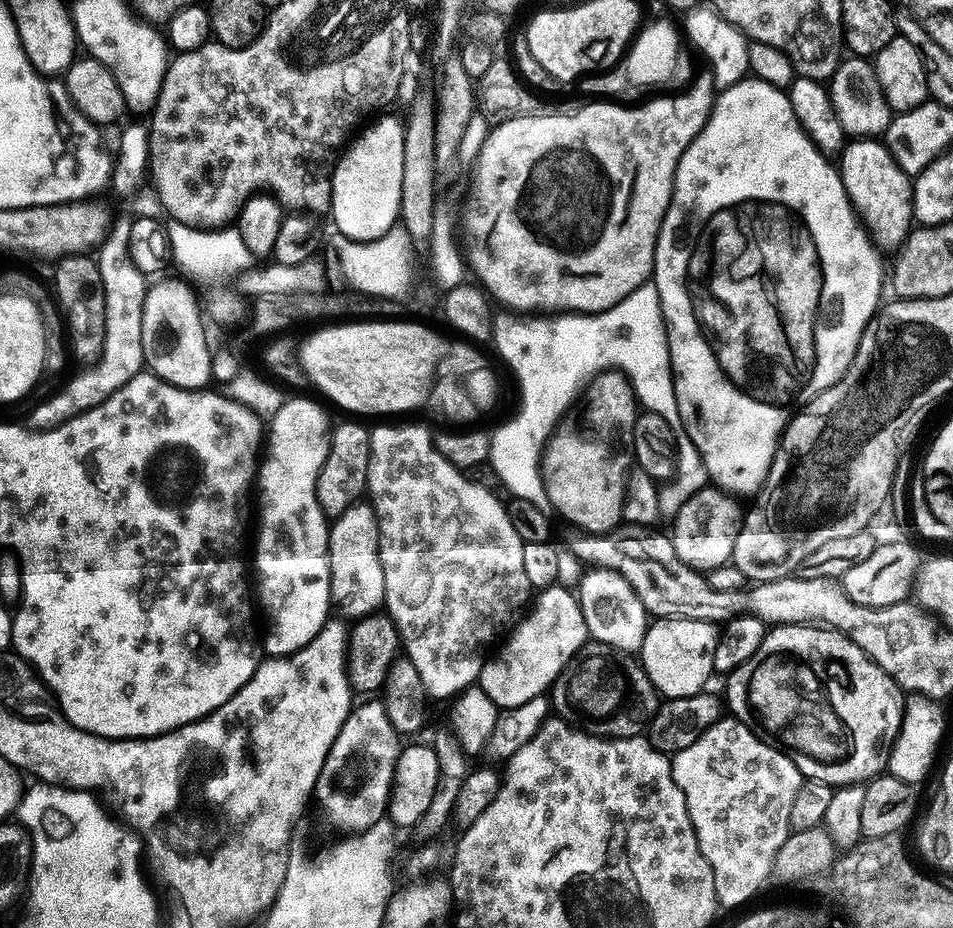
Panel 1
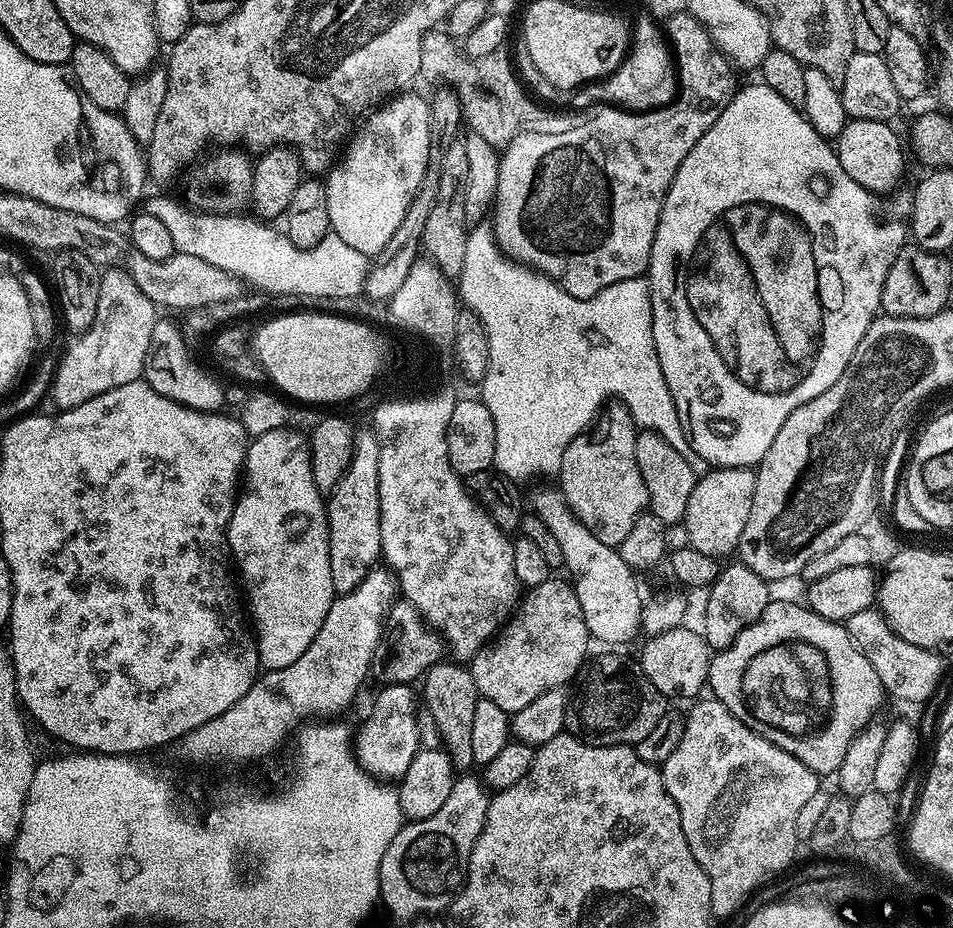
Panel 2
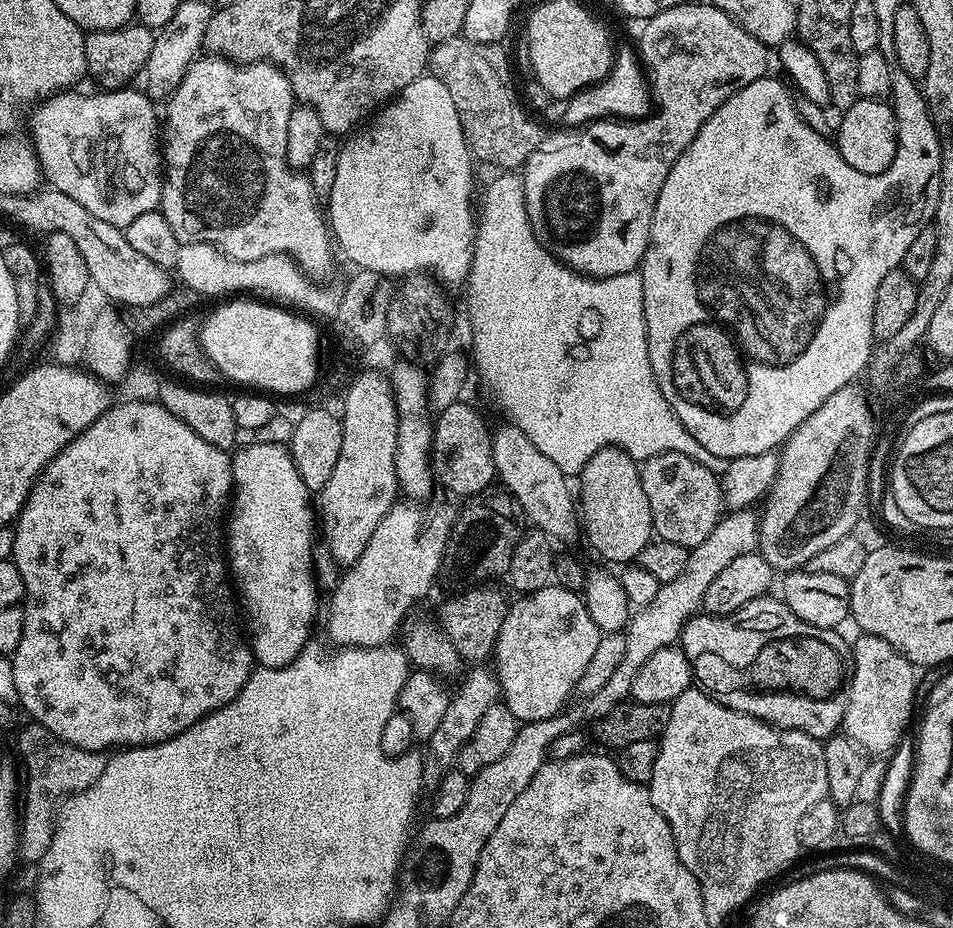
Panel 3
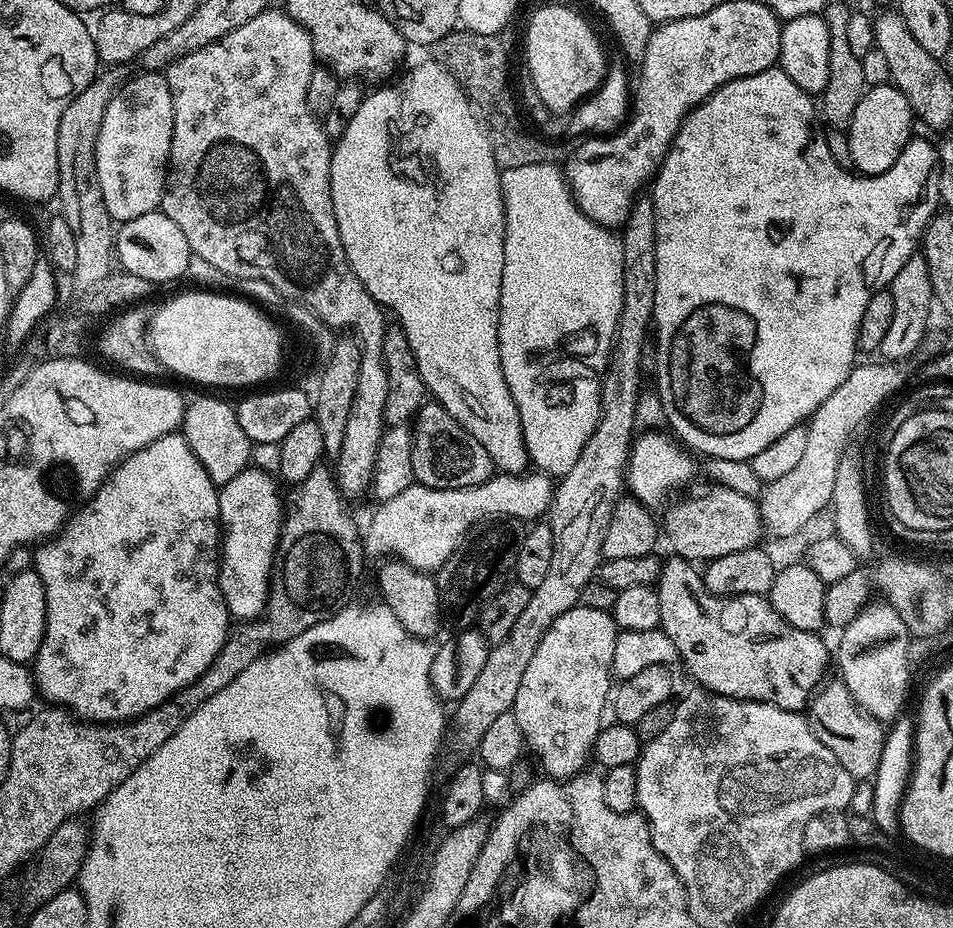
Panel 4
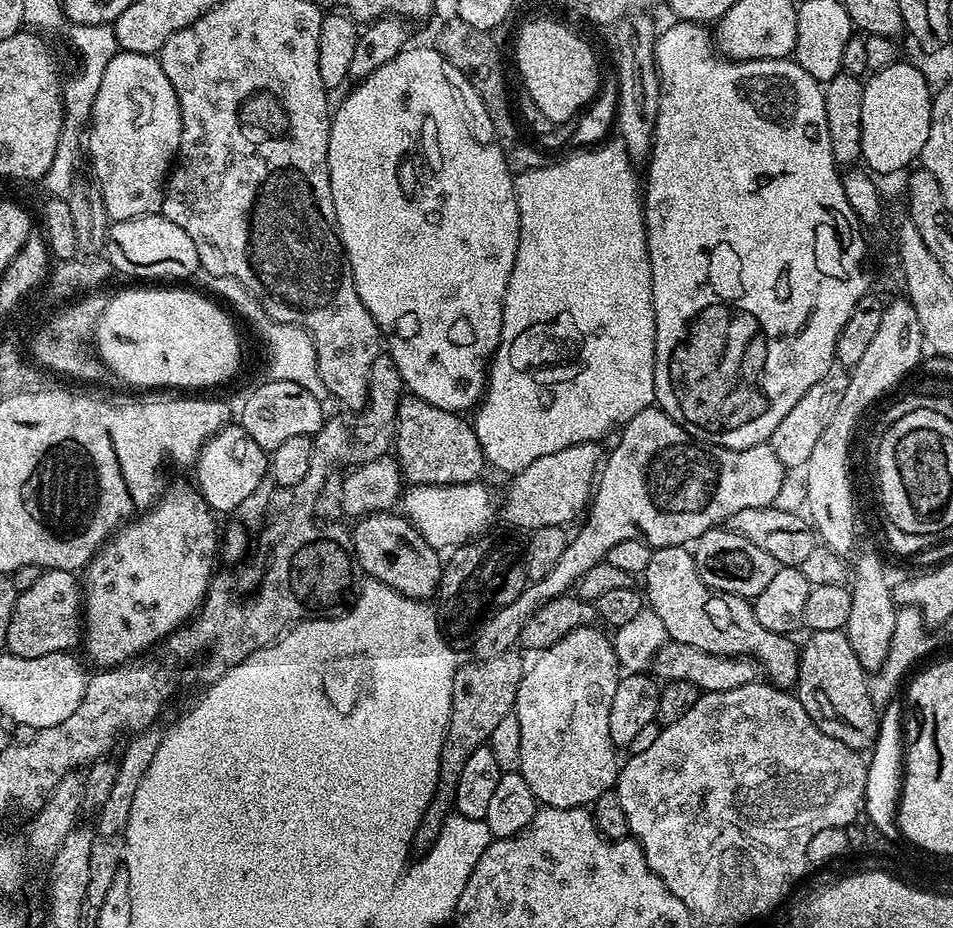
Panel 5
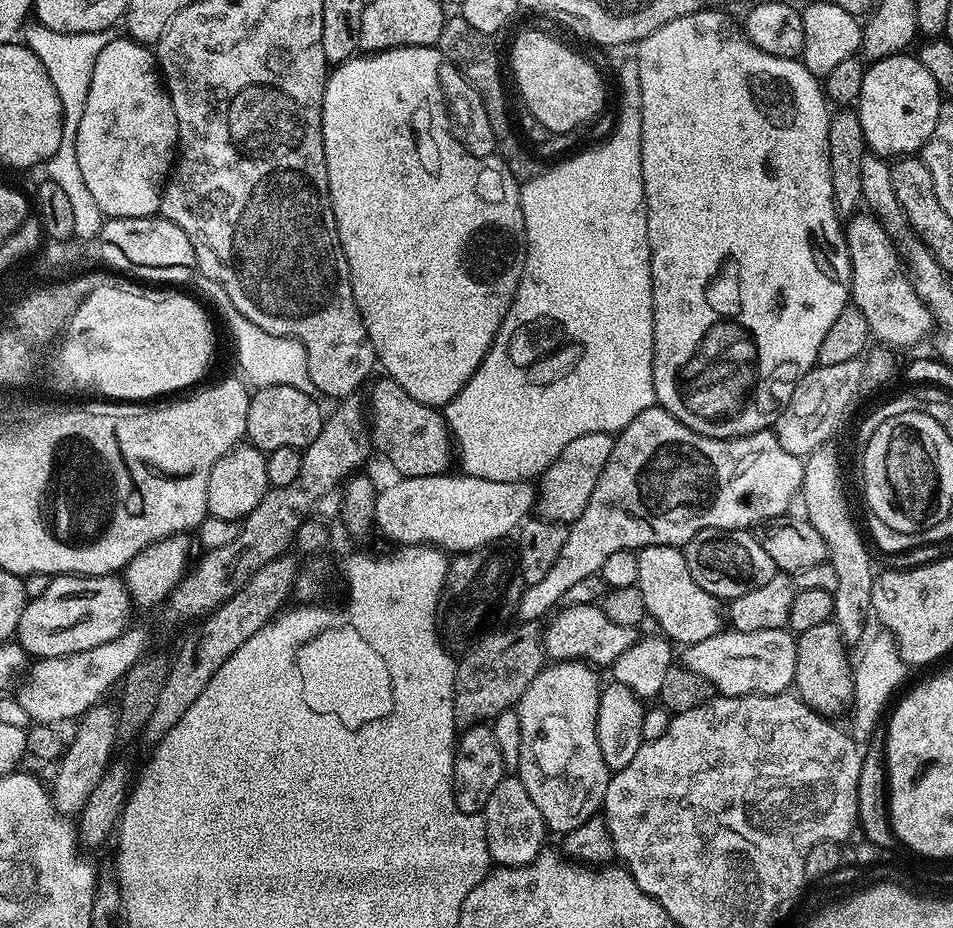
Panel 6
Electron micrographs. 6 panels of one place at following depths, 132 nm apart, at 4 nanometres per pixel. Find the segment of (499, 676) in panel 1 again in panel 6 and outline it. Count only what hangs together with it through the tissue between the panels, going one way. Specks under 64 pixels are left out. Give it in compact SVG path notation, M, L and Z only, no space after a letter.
M579 661L549 663L526 686L526 694L514 708L522 722L522 750L515 771L547 827L556 834L582 826L601 811L610 779L596 737L602 680L592 672Z

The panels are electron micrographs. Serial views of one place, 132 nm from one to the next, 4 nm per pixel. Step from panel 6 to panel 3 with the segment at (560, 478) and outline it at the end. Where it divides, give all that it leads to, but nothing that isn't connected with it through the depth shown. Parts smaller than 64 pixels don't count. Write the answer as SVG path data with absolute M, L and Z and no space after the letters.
M396 502L392 509L378 522L378 530L366 542L362 558L354 562L336 584L332 605L328 608L328 636L333 645L345 648L379 648L387 645L392 635L401 631L404 617L413 611L412 603L420 600L432 588L436 575L441 575L449 547L448 535L452 532L452 512L446 505L437 508L423 508L420 502Z

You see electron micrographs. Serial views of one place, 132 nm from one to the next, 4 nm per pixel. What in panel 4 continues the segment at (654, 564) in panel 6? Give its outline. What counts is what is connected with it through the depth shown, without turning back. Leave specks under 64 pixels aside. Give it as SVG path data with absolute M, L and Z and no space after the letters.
M669 555L669 560L665 559L660 566L659 580L654 587L658 594L658 610L660 611L660 627L664 633L670 638L670 642L674 642L674 646L680 655L679 663L684 664L684 668L697 680L701 689L717 692L719 696L729 696L735 700L761 700L767 704L778 706L782 710L790 710L791 712L803 713L807 709L811 699L816 695L818 689L825 683L826 675L824 671L828 668L828 648L824 645L823 635L807 632L806 630L798 630L798 626L790 626L790 622L786 622L782 617L772 609L772 605L768 603L764 596L716 596L713 592L707 592L704 589L703 575L698 571L697 565L691 560L683 560L681 556Z

